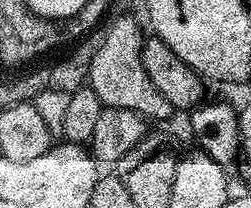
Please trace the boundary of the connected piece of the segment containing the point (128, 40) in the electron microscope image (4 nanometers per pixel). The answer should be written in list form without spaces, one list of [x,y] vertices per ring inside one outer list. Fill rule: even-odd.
[[[119,16],[101,38],[101,46],[97,46],[97,54],[93,54],[91,69],[87,75],[89,86],[97,94],[104,108],[124,108],[133,110],[138,116],[148,121],[167,120],[173,115],[173,109],[161,94],[149,82],[149,74],[145,74],[143,65],[143,42],[145,33],[131,16]]]

